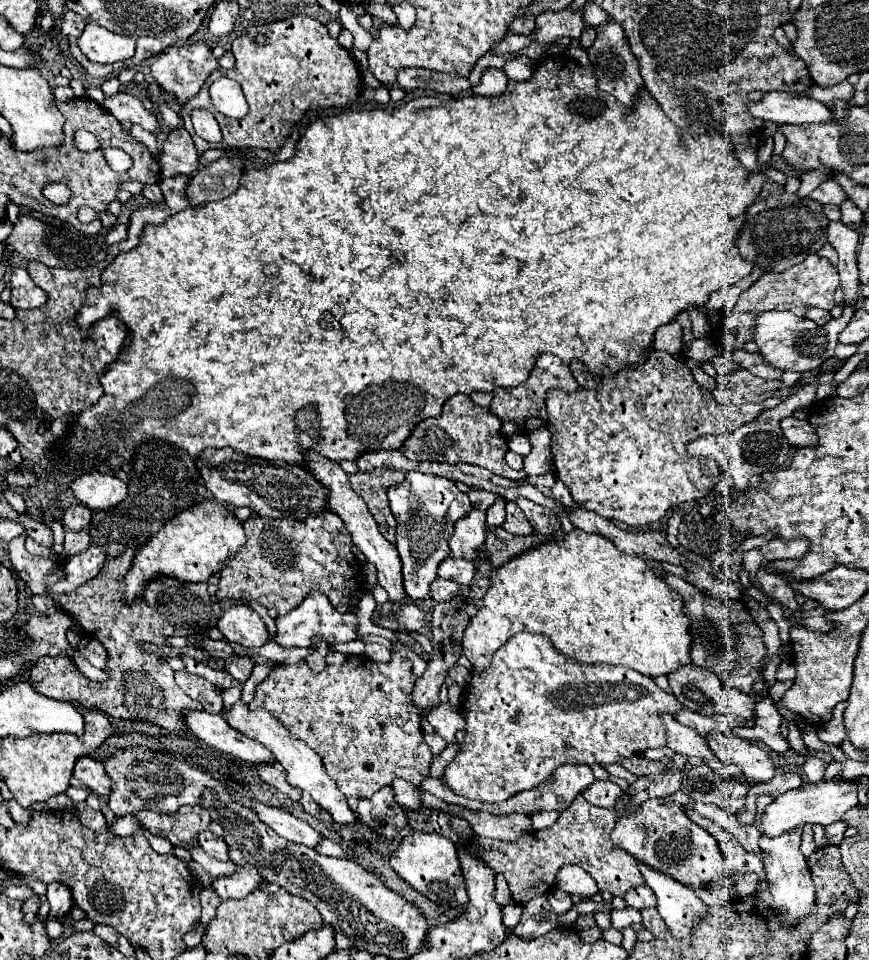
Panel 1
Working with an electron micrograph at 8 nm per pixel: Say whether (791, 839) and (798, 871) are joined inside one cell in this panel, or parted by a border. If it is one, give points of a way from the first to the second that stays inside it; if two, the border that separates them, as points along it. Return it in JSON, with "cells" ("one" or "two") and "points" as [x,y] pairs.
{"cells":"one","points":[[793,855]]}

